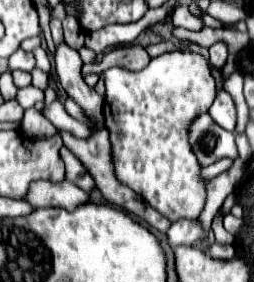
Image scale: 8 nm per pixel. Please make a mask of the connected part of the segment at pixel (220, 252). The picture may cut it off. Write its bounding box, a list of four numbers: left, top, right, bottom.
[207,243,235,259]

